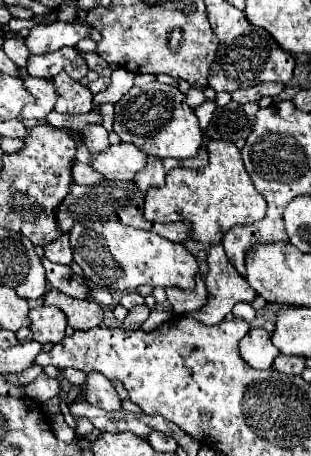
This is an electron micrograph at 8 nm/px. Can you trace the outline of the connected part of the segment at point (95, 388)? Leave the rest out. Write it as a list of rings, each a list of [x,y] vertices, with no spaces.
[[[100,373],[86,375],[84,387],[86,391],[80,397],[90,401],[94,407],[100,407],[104,411],[122,411],[122,399],[118,397],[116,389],[112,387],[112,383],[108,383],[104,375]]]

